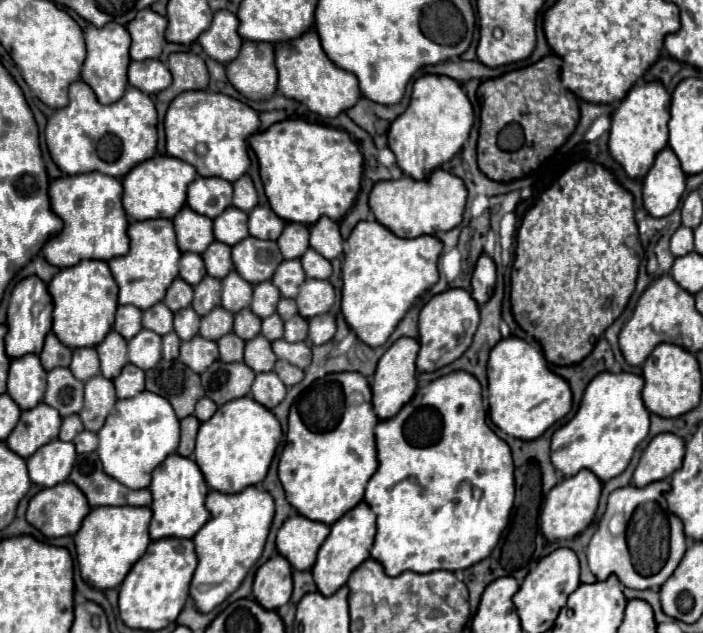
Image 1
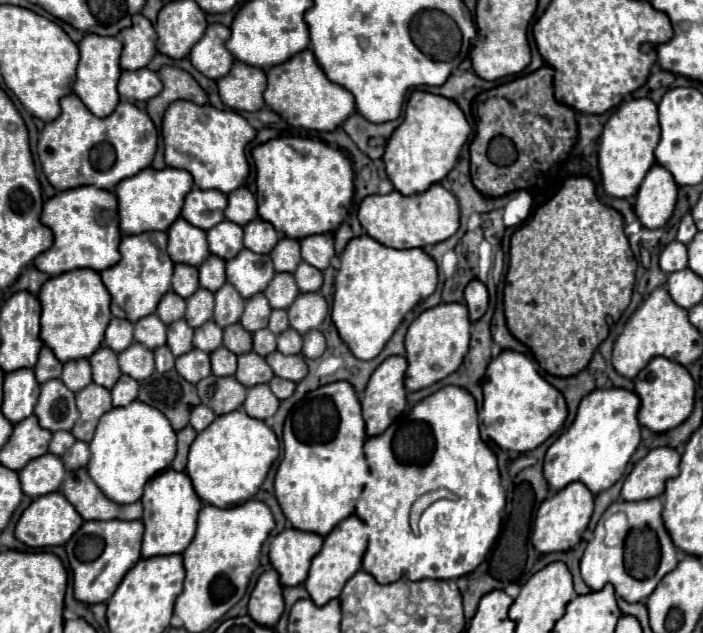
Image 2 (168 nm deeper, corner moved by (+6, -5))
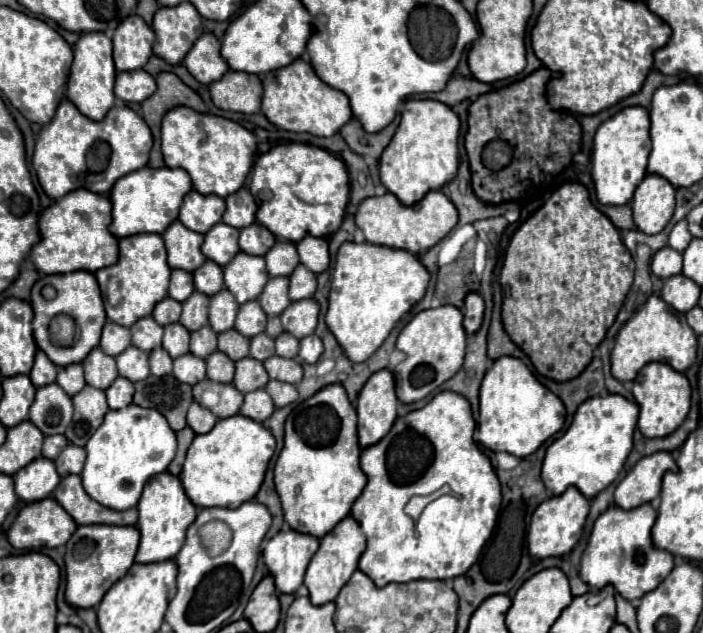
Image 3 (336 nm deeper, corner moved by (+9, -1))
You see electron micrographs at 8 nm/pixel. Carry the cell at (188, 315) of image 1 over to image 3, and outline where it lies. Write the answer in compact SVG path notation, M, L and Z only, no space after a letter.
M181 323L165 325L163 335L163 349L175 359L179 355L185 355L189 351L189 331Z

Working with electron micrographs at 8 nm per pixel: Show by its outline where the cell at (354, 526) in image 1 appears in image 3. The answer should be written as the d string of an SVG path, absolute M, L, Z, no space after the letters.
M345 517L343 521L339 521L339 525L335 525L335 529L321 539L321 545L313 555L305 573L305 585L309 589L309 599L313 605L335 601L341 587L349 581L353 571L357 569L357 563L363 551L365 551L365 537L363 537L363 531L359 529L359 523L353 517Z

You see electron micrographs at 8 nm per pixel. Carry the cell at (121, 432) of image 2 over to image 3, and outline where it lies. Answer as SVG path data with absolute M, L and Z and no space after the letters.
M135 403L109 411L101 427L85 445L87 461L81 471L85 491L105 507L131 509L137 505L143 485L157 473L163 473L175 457L175 431L157 409L143 409Z

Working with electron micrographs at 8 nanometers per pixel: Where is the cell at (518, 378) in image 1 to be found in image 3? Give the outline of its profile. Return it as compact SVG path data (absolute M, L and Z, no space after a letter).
M499 357L481 383L481 407L477 441L491 451L507 451L515 457L535 453L565 423L565 405L535 379L532 367L517 357Z

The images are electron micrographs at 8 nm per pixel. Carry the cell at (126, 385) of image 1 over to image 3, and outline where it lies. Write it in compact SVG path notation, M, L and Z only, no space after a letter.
M117 377L105 393L107 393L107 403L111 409L127 407L133 401L133 383L127 381L125 377Z

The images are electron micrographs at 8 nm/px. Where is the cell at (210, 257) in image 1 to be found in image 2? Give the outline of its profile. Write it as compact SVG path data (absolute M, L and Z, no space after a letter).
M210 255L200 267L200 287L208 291L218 291L226 283L226 273L224 273L224 261L220 257Z

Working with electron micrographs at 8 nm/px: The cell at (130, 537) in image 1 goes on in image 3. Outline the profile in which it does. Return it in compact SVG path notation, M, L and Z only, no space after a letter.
M79 525L65 547L67 603L73 609L97 607L107 589L133 565L139 547L139 529L135 525Z

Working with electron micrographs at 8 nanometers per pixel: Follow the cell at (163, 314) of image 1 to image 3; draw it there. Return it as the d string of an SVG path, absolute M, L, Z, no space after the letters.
M153 317L139 319L135 325L131 325L131 333L133 333L133 345L147 353L161 347L163 327Z

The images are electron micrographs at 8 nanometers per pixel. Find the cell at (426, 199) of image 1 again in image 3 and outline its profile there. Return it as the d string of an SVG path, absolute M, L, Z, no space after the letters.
M429 191L415 205L403 205L393 193L385 193L383 197L363 199L357 207L355 223L365 233L369 243L407 249L419 255L419 251L427 251L429 247L437 245L457 225L457 209L443 191Z

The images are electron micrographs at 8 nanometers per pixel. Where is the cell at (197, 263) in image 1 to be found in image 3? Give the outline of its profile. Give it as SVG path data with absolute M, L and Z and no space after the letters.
M173 269L171 271L171 283L169 283L169 295L183 303L193 291L195 291L193 275L183 271L183 269Z

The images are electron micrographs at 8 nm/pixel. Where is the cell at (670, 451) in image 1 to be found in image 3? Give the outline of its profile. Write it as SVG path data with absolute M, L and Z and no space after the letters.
M657 451L653 455L639 459L617 485L615 503L621 509L633 509L635 505L653 501L661 491L663 473L675 469L677 465L669 451Z

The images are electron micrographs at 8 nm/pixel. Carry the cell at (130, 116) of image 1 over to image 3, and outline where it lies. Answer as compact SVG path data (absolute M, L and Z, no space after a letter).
M63 99L55 117L37 137L33 169L43 191L53 199L81 187L95 193L109 193L119 177L147 165L151 145L151 129L133 109L113 107L103 121L93 121L85 117L69 99Z

